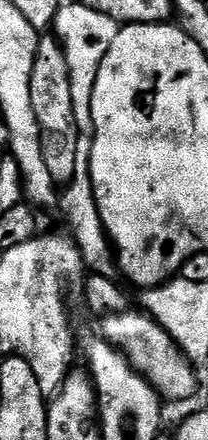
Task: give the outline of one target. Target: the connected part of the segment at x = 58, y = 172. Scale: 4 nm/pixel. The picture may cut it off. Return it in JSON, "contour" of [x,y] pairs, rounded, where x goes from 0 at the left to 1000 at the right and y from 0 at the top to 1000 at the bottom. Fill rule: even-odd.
{"contour":[[[197,84],[163,127],[159,173],[144,175],[144,220],[163,257],[197,291],[202,364],[274,418],[322,416],[356,400],[370,370],[375,282],[361,280],[361,241],[375,234],[341,207],[337,159],[293,89]]]}

